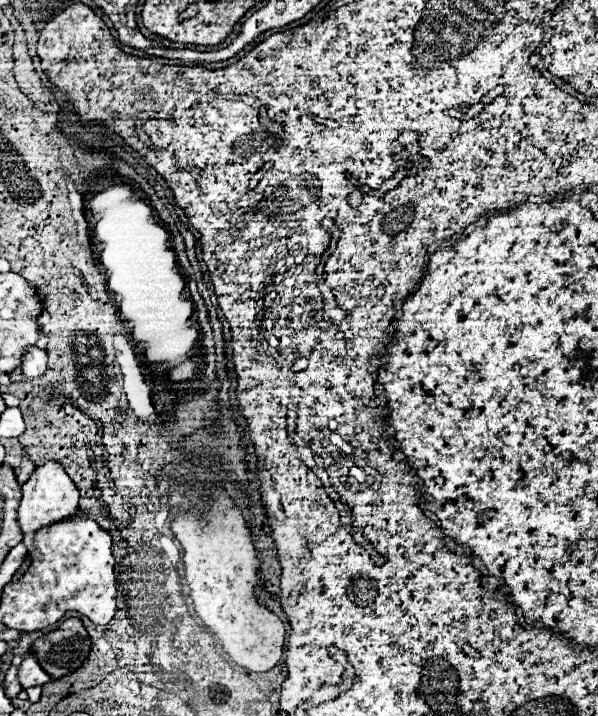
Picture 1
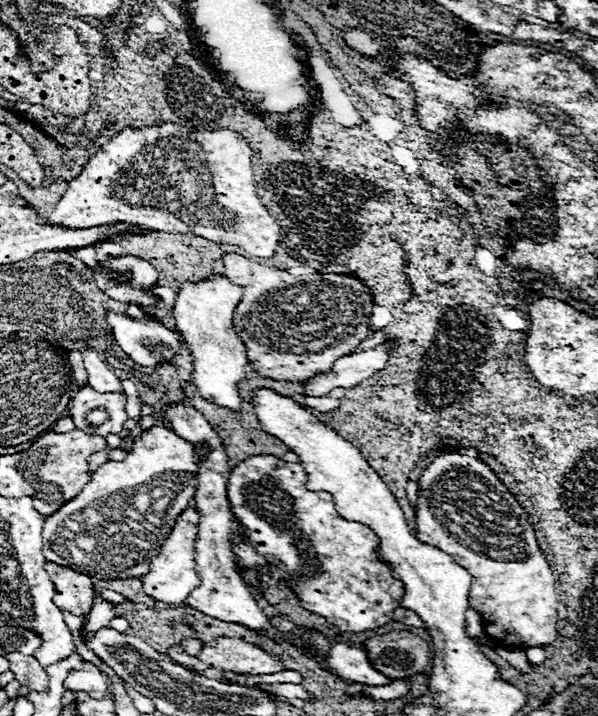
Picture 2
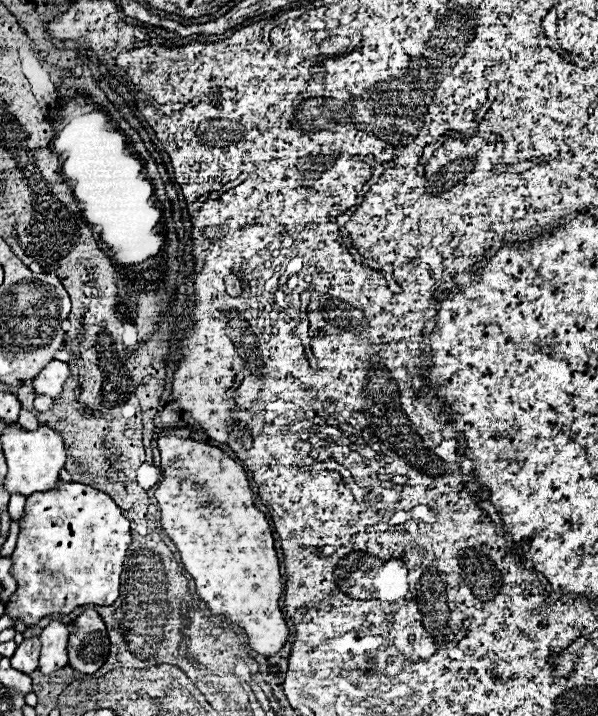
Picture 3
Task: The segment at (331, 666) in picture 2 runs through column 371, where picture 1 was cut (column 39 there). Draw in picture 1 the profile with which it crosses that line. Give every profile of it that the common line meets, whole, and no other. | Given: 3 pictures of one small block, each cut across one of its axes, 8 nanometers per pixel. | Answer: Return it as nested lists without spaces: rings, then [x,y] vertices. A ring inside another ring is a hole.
[[[28,654],[28,656],[24,658],[24,662],[20,664],[20,674],[18,674],[18,678],[20,678],[22,688],[42,686],[42,684],[46,684],[48,680],[52,680],[52,676],[48,676],[48,674],[40,668],[40,664],[38,664],[38,660],[36,660],[34,654]]]

